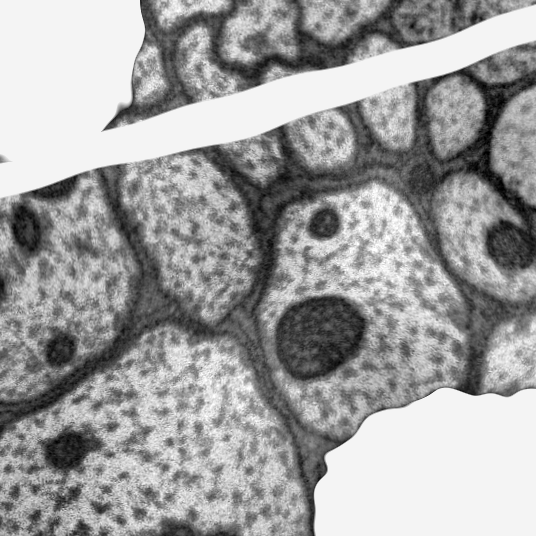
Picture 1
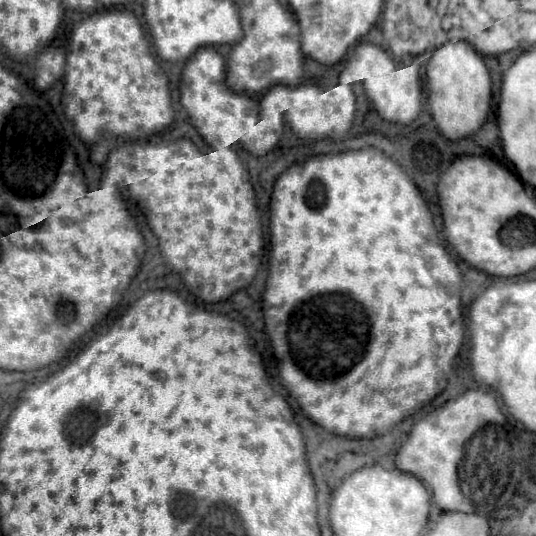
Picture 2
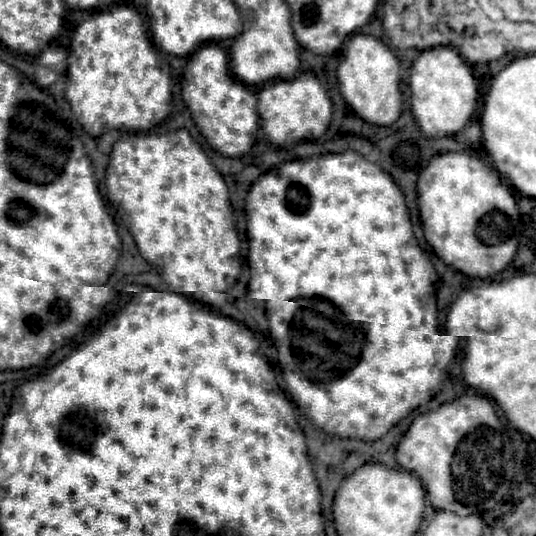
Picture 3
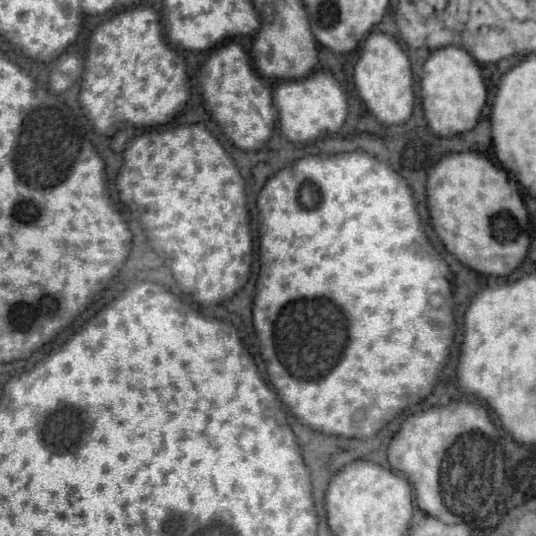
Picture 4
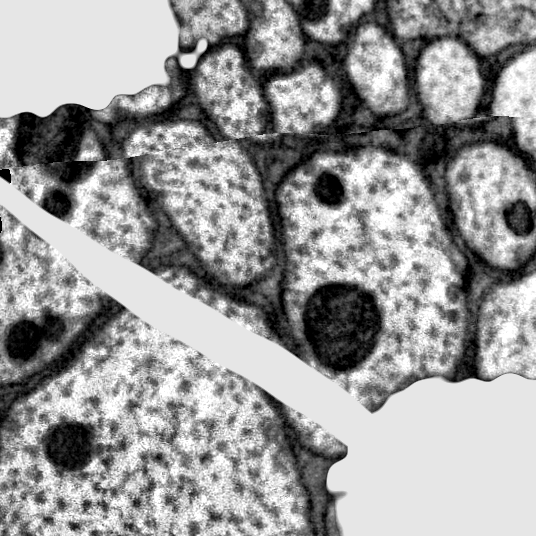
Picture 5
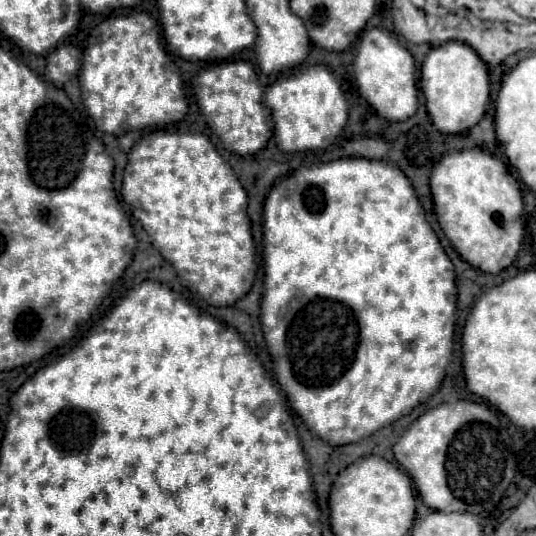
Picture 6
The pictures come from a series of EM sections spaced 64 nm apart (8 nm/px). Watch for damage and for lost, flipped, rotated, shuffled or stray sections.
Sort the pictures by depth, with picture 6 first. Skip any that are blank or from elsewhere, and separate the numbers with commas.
6, 5, 4, 3, 2, 1

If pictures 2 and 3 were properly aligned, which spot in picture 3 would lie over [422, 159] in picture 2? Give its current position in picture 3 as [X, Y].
[402, 159]

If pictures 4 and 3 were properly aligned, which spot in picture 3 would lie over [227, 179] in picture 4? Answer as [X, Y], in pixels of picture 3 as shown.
[211, 185]

